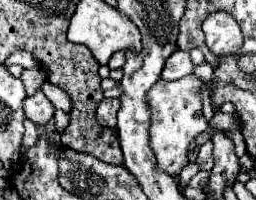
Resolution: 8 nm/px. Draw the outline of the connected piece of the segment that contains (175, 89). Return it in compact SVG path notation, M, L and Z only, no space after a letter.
M188 74L174 82L160 80L148 92L148 102L152 102L150 146L156 154L158 166L172 176L188 164L188 144L208 128L208 122L202 116L202 88L206 88L206 82L202 82L196 74Z

